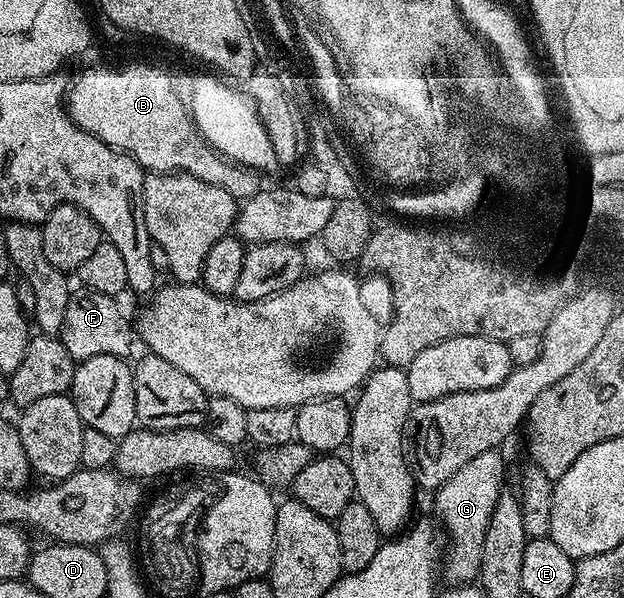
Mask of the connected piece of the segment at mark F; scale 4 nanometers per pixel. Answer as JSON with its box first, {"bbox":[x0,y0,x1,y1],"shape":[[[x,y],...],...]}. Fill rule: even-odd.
{"bbox":[59,289,134,364],"shape":[[[85,289],[84,294],[73,293],[66,304],[66,320],[59,332],[60,342],[77,364],[90,360],[90,356],[114,356],[127,359],[132,350],[134,322],[124,315],[117,299],[111,294]]]}

